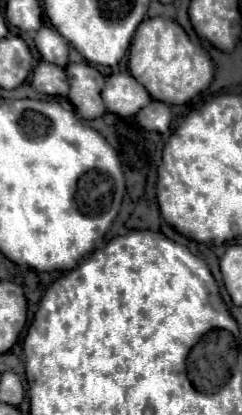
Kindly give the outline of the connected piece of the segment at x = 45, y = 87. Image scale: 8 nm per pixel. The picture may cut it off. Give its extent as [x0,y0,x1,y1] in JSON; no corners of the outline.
[32,62,68,96]

